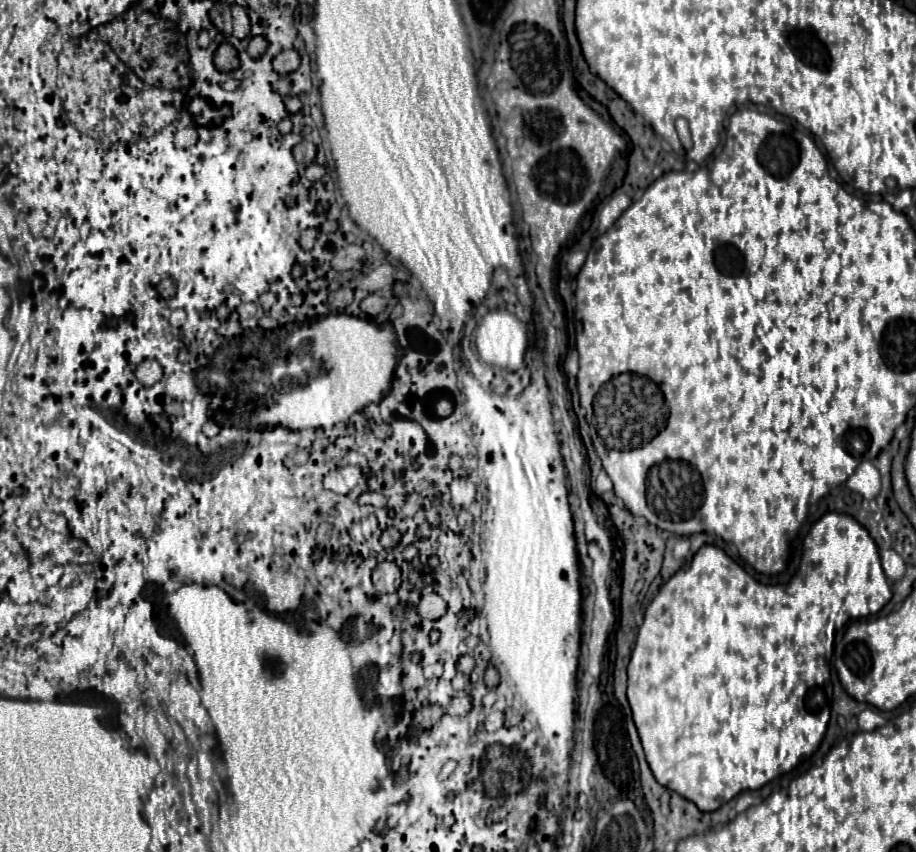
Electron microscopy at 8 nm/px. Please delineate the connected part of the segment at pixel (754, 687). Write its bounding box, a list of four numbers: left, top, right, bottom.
[626,513,892,811]

